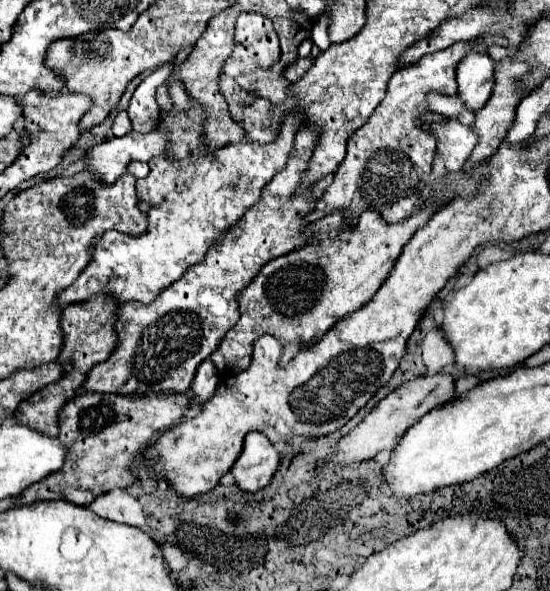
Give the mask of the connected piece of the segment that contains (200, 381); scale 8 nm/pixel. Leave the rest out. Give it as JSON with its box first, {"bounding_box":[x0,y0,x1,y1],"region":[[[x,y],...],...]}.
{"bounding_box":[189,359,217,403],"region":[[[205,359],[197,373],[195,373],[195,379],[193,379],[193,385],[189,387],[191,391],[191,397],[193,397],[193,403],[205,403],[205,399],[209,399],[213,393],[215,393],[215,387],[217,387],[217,369],[211,365],[209,359]]]}

